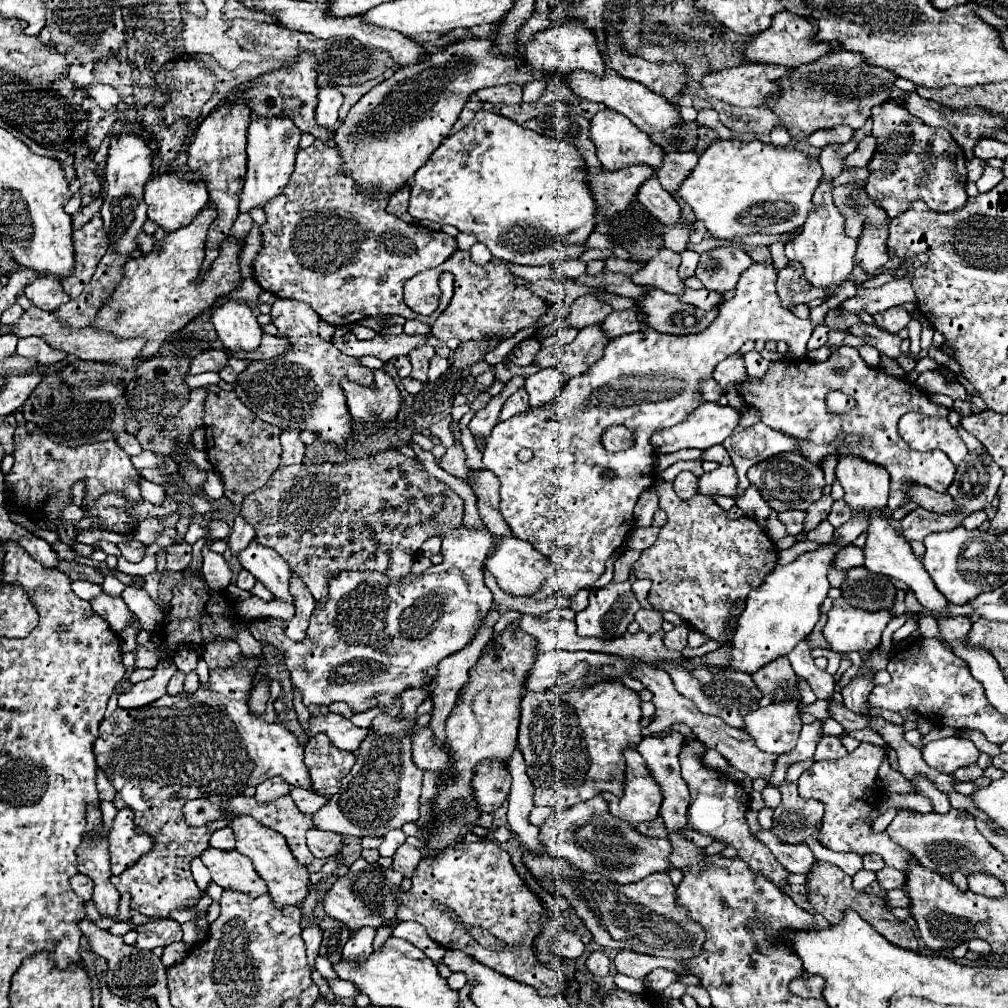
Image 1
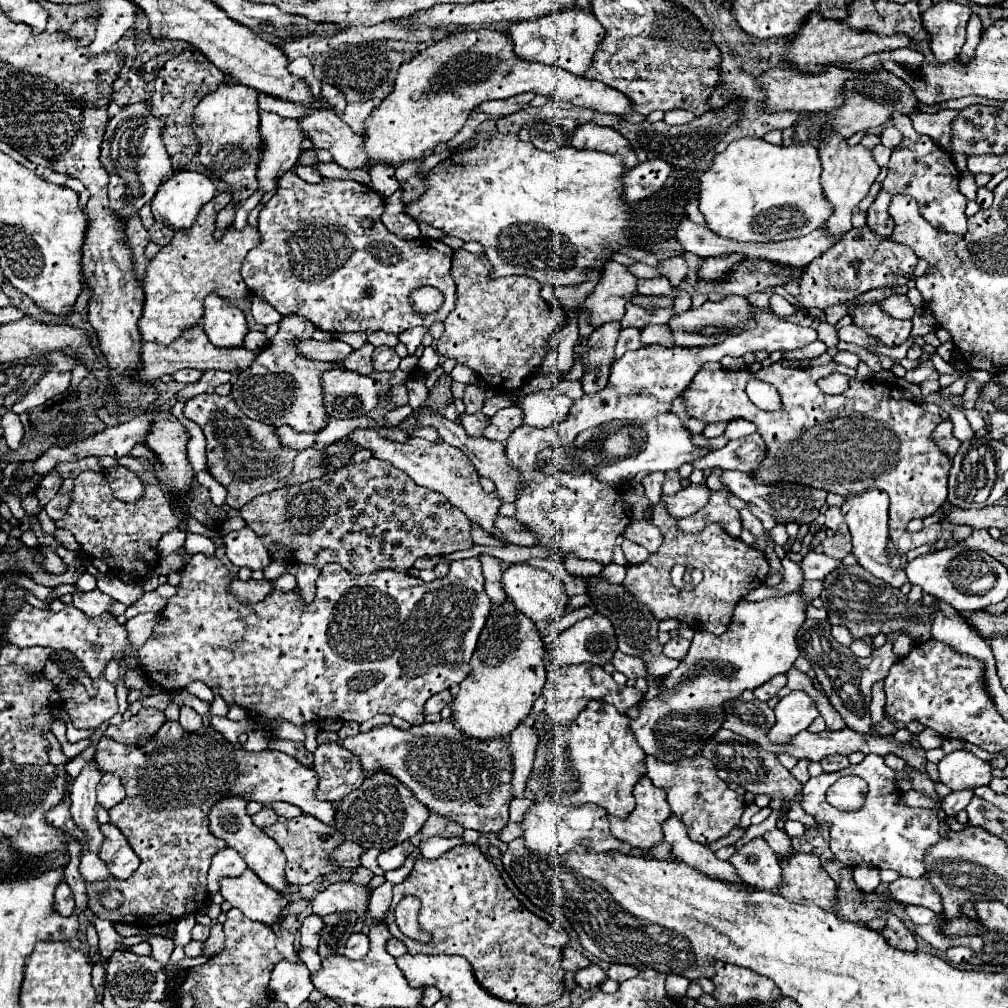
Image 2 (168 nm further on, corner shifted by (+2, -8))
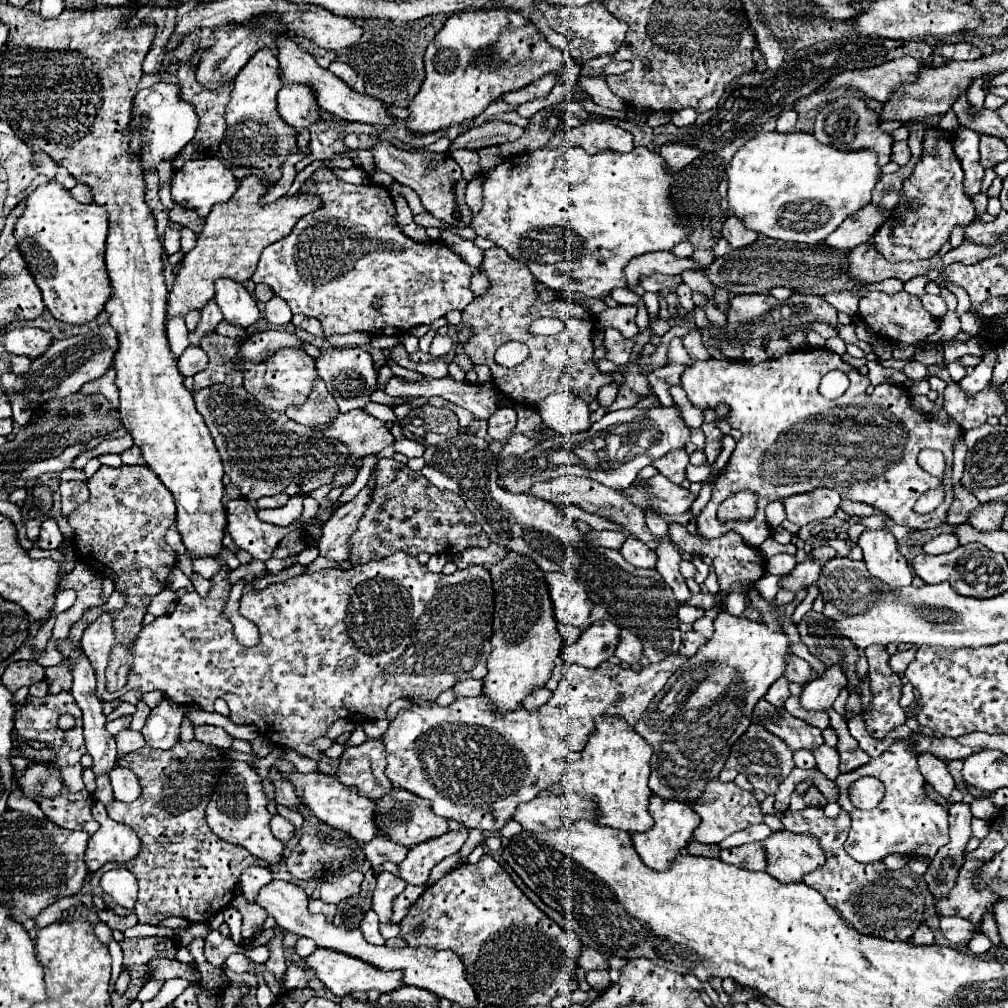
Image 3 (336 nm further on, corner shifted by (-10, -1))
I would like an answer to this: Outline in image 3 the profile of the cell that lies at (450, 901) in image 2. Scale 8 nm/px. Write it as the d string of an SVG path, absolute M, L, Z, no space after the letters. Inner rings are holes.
M483 854L477 864L459 864L433 886L425 888L401 920L401 938L405 938L409 946L427 946L433 950L449 948L457 952L467 966L467 978L475 986L477 996L489 1006L549 1004L555 996L577 990L577 958L581 952L579 936L563 930L557 922L533 906L497 860L487 854ZM417 926L423 930L415 932Z

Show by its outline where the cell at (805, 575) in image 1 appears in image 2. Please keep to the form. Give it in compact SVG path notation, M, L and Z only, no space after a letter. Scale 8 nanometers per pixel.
M791 593L777 599L763 599L757 603L741 601L737 603L737 609L733 613L731 625L723 635L703 633L695 631L695 637L691 641L691 649L687 657L679 663L673 673L665 675L663 679L663 691L653 699L647 701L647 705L639 707L639 717L631 721L631 731L637 737L637 743L647 755L661 757L665 761L679 761L679 757L697 757L701 755L701 745L713 737L723 725L723 703L731 701L733 697L741 695L747 689L755 689L775 675L787 673L795 659L799 657L795 633L805 621L805 601L801 593Z

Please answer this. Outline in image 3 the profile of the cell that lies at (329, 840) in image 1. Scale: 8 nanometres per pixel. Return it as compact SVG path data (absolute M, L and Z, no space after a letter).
M377 836L371 842L363 844L363 854L371 862L371 866L377 868L377 866L381 866L387 860L389 862L401 862L401 858L405 858L405 854L407 854L407 848Z

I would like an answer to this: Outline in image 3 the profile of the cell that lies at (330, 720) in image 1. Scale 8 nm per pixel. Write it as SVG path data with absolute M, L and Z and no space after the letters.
M677 654L659 664L649 664L641 668L641 672L623 670L611 662L603 662L595 670L567 664L553 698L539 712L527 712L521 708L499 714L491 708L491 702L483 694L475 698L455 698L455 702L447 708L441 708L439 704L427 706L415 700L409 710L401 710L397 718L391 720L387 732L379 738L387 750L385 776L399 788L427 798L437 816L453 818L467 828L491 832L501 830L513 818L521 802L533 800L541 790L559 780L561 772L567 768L565 756L569 752L579 752L585 746L587 734L595 728L595 716L621 716L635 726L641 714L647 710L651 698L665 686L669 676L683 666L685 660L685 656Z

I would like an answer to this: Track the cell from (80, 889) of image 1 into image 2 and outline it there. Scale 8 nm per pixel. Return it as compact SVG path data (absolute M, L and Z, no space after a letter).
M61 881L61 885L55 889L55 911L59 915L71 915L75 909L75 903L73 903L73 893L69 889L69 885L65 885Z

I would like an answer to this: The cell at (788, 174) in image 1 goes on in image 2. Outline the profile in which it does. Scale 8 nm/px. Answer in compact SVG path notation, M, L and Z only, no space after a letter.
M743 137L729 143L723 153L715 155L711 169L701 175L699 209L713 233L735 241L787 241L803 237L821 227L833 213L833 207L823 195L819 177L821 163L817 149L811 143L793 143L785 147L771 145L765 139Z

